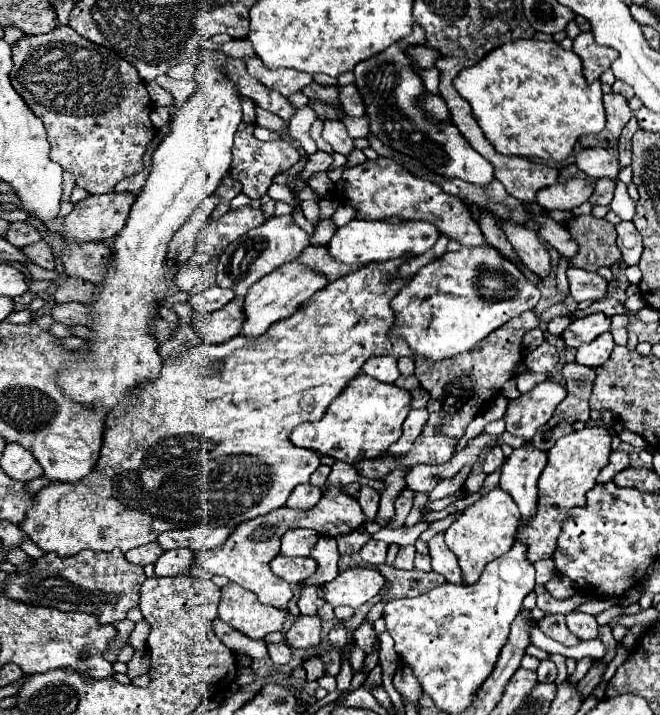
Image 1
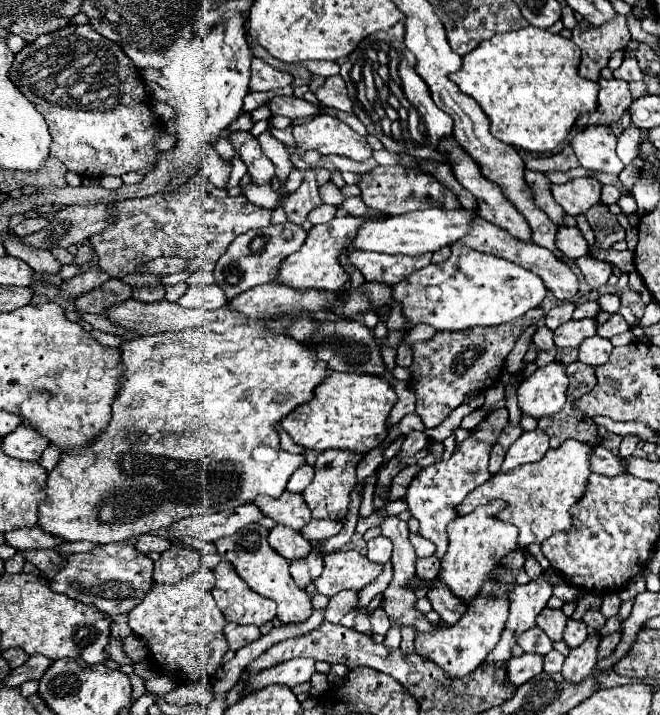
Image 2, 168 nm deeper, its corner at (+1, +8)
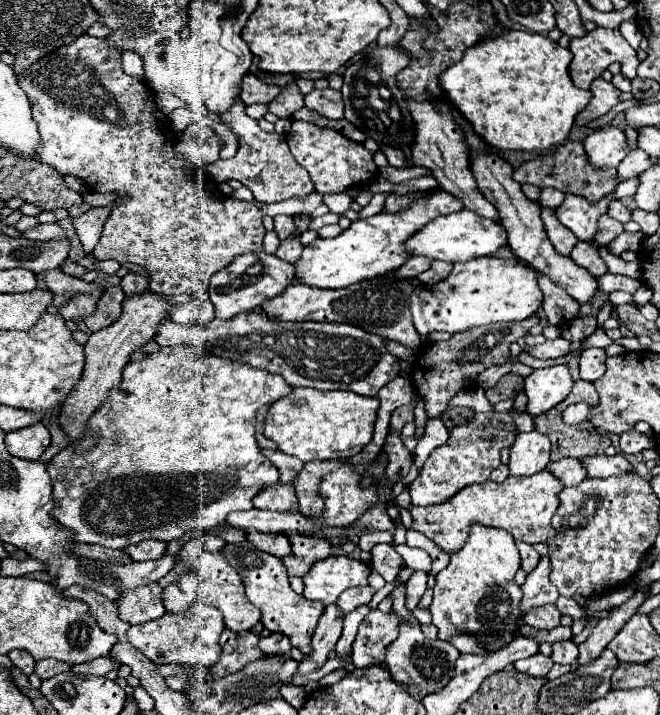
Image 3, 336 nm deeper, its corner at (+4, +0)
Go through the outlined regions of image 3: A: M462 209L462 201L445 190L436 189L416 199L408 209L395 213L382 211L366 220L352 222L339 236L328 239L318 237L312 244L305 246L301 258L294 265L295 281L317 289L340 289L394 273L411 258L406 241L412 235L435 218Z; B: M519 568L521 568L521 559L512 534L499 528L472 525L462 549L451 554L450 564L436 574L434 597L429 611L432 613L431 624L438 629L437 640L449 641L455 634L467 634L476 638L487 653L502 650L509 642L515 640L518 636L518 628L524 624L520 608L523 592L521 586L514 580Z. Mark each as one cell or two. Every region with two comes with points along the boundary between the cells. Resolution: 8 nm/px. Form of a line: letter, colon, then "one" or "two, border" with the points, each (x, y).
A: one
B: one

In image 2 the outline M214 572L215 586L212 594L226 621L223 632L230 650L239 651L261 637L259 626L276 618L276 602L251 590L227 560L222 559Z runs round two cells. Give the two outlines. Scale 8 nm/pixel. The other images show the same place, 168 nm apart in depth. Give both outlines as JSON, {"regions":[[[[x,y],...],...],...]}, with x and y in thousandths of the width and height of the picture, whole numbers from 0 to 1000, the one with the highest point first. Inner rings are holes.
{"regions":[[[[336,782],[324,800],[321,831],[341,869],[392,877],[418,864],[418,842],[380,825],[344,783]]],[[[342,869],[338,884],[352,910],[362,910],[395,891],[389,876],[355,873],[347,869]]]]}

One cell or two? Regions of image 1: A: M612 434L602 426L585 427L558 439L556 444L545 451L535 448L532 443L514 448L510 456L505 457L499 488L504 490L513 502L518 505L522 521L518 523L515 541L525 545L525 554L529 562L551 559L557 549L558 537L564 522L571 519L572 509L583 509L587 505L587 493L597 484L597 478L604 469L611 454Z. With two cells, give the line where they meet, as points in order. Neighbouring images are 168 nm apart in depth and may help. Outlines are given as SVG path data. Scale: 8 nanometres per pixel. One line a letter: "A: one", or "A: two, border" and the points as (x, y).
A: two, border (547, 451), (545, 465), (537, 479), (535, 511), (528, 519), (522, 520)

